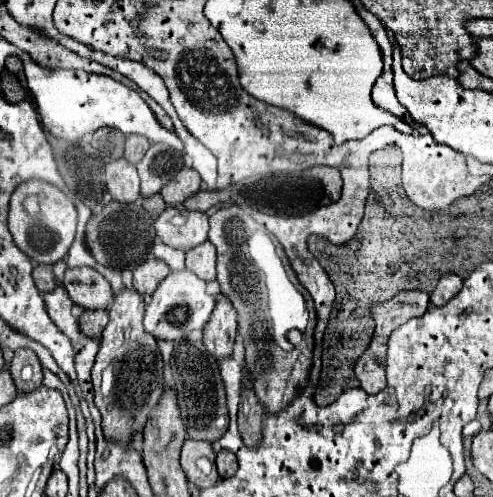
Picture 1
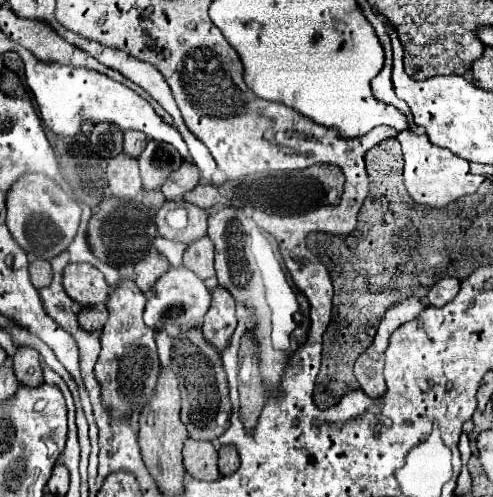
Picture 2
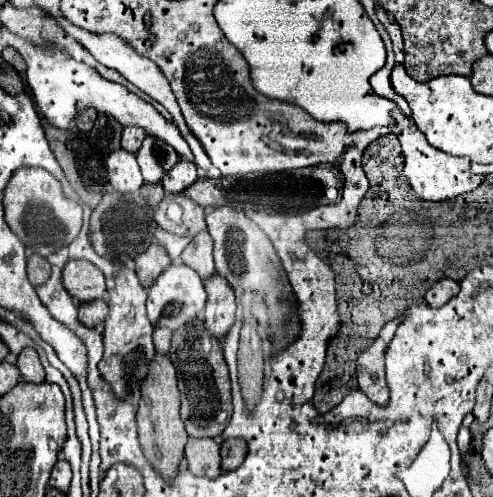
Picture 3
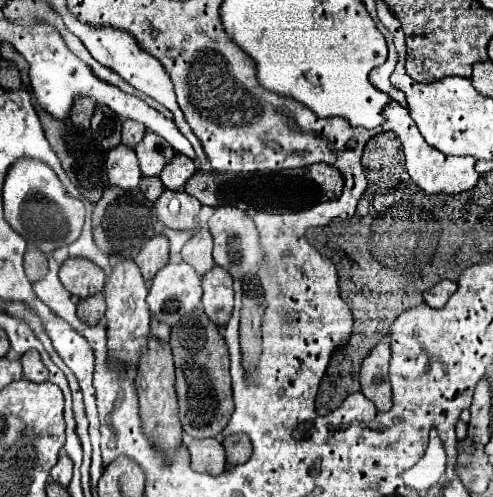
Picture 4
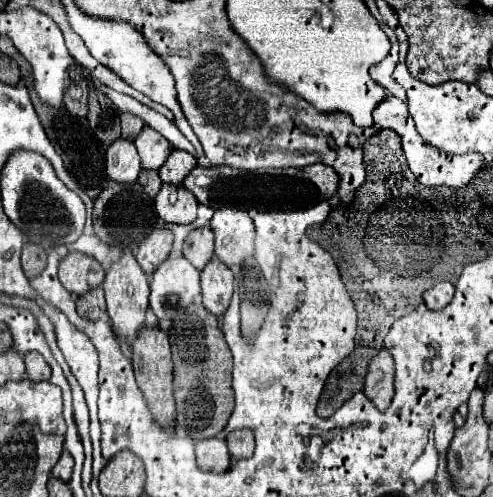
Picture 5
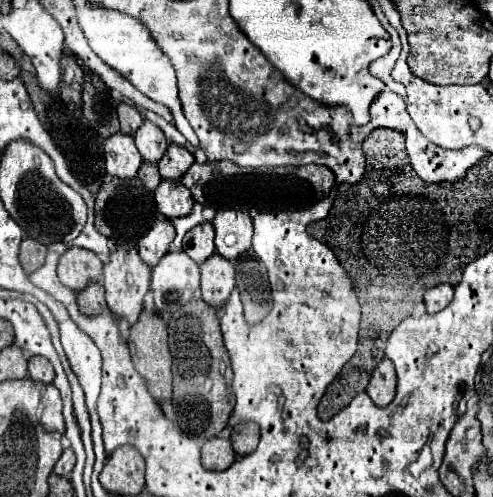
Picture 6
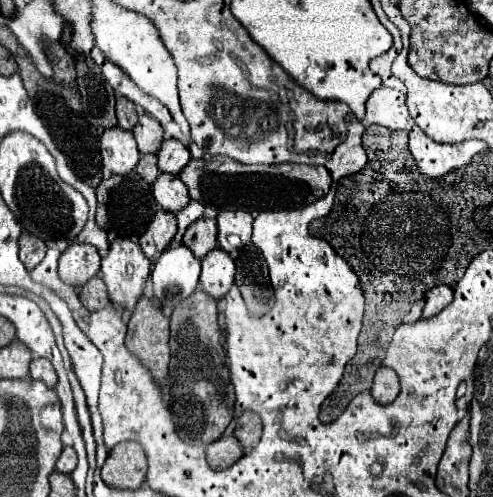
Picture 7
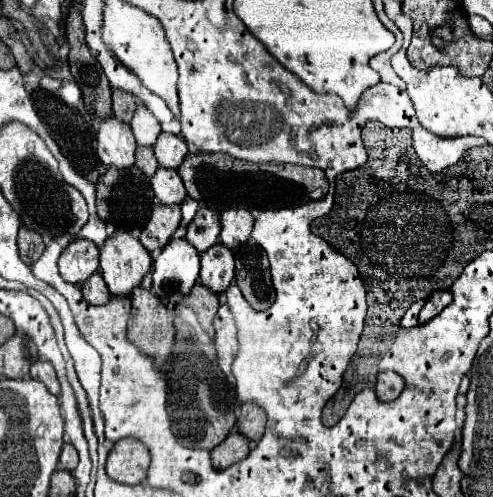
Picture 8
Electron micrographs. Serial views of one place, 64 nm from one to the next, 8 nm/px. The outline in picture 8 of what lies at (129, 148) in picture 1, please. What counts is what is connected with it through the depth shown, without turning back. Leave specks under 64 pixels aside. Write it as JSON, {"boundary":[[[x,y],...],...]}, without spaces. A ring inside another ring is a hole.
{"boundary":[[[112,90],[112,108],[114,108],[114,116],[120,122],[130,124],[132,122],[132,116],[134,116],[134,110],[136,110],[136,100],[128,92]]]}

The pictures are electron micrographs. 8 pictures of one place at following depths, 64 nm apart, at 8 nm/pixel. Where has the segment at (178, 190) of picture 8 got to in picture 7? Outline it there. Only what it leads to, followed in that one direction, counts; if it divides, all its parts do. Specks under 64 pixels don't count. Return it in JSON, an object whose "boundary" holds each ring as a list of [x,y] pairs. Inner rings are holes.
{"boundary":[[[160,174],[152,186],[152,192],[156,196],[156,202],[172,214],[184,210],[190,202],[188,188],[184,188],[184,182],[172,174]]]}

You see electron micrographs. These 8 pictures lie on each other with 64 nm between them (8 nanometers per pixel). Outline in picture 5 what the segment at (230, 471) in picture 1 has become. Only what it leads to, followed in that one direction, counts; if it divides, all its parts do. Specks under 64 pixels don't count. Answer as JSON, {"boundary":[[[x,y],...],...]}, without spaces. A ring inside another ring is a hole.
{"boundary":[[[250,430],[230,432],[226,438],[226,444],[228,444],[232,460],[246,460],[254,452],[254,436]]]}

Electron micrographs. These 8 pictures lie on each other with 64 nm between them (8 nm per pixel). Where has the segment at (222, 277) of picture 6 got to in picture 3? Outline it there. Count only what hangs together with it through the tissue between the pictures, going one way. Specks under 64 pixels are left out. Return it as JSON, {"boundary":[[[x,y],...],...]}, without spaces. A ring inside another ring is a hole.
{"boundary":[[[214,274],[206,282],[206,292],[208,292],[208,302],[204,310],[204,318],[206,318],[204,324],[210,334],[222,340],[234,324],[234,314],[236,314],[234,292],[228,286],[228,282],[218,274]]]}

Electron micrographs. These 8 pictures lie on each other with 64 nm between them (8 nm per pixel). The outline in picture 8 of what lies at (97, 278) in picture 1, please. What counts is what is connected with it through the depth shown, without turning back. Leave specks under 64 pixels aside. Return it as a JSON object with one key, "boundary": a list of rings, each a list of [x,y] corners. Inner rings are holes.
{"boundary":[[[74,240],[70,242],[58,260],[60,276],[66,282],[82,284],[94,272],[98,272],[98,248],[88,240]]]}

